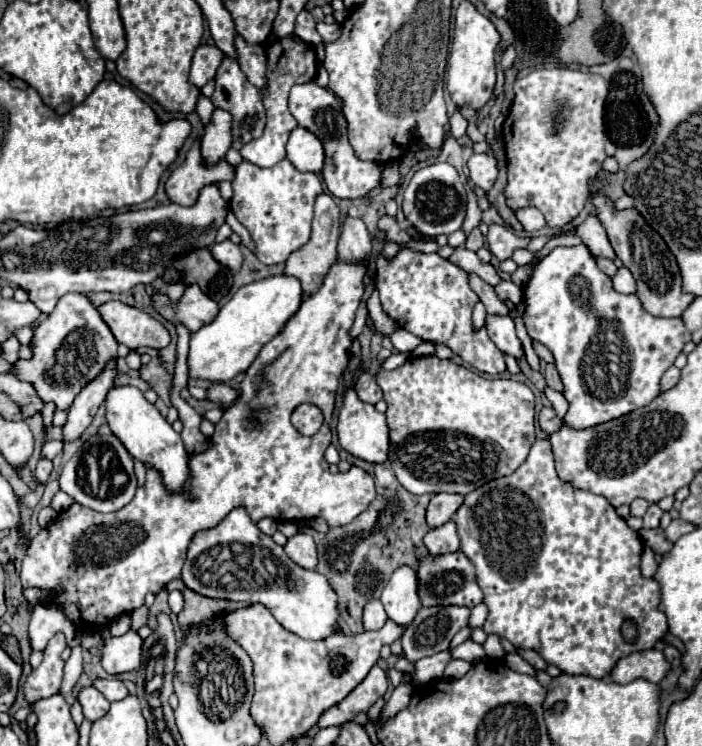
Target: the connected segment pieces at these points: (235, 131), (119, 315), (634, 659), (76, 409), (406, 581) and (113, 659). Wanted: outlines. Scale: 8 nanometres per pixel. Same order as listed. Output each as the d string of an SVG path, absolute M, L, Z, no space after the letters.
M223 54L223 60L215 74L215 92L211 96L211 102L215 108L227 110L231 114L231 118L233 118L233 124L231 124L233 144L231 146L235 150L241 150L241 146L245 146L253 138L261 136L261 130L265 128L265 108L261 102L261 92L247 80L247 76L237 66L237 60L231 56Z
M107 302L99 306L99 312L119 344L125 344L129 348L149 346L159 350L171 342L169 330L139 308L123 302Z
M651 648L651 650L641 650L629 656L623 656L609 672L609 678L615 684L629 684L637 678L657 684L665 678L667 672L669 672L669 662L665 660L663 652Z
M109 360L109 364L103 368L103 372L87 382L83 390L75 396L71 408L69 408L69 418L67 424L63 426L65 432L65 442L79 438L85 428L91 424L97 408L105 402L105 396L109 388L115 384L117 378L117 360Z
M399 566L381 594L381 604L389 620L399 626L409 626L421 608L417 598L417 572L409 566Z
M129 630L121 638L109 638L105 640L103 646L103 670L107 674L123 674L137 670L141 666L141 644L143 640L135 630Z

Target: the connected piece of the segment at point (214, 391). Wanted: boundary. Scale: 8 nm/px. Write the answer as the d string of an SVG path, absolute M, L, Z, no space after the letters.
M211 384L207 388L207 400L209 402L215 402L215 404L221 404L223 408L229 406L229 402L233 402L233 398L237 398L237 390L235 388L229 388L227 384Z

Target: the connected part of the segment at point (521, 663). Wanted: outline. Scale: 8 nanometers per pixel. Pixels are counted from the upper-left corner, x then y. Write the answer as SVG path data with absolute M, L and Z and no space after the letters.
M506 654L505 661L509 668L519 673L529 674L530 676L535 677L535 669L532 668L530 664L527 664L527 662L524 659L522 659L522 657L519 654Z

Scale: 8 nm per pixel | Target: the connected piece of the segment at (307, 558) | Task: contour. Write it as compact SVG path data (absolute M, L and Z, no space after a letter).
M297 532L293 538L287 540L287 544L283 546L287 556L301 568L307 570L315 570L317 566L317 550L315 550L315 542L309 534L305 532Z

